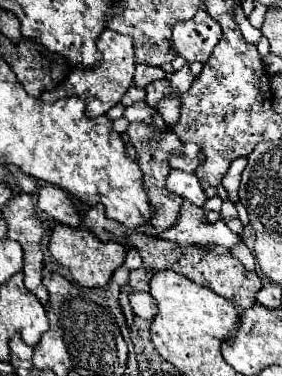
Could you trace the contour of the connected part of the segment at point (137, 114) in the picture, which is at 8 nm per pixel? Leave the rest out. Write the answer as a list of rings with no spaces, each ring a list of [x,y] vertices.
[[[145,101],[127,107],[123,117],[125,117],[129,123],[135,123],[135,121],[147,123],[147,125],[153,127],[155,131],[165,131],[165,129],[167,129],[167,123],[161,119],[161,115],[155,115],[155,109],[149,107]]]

